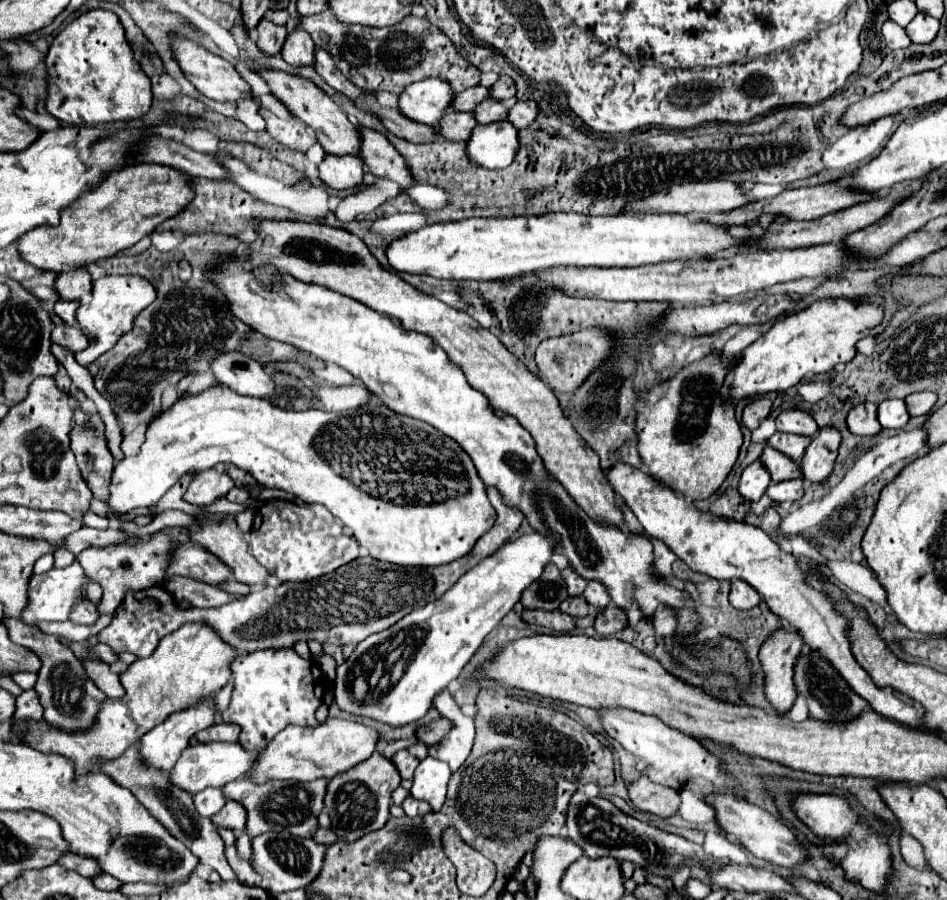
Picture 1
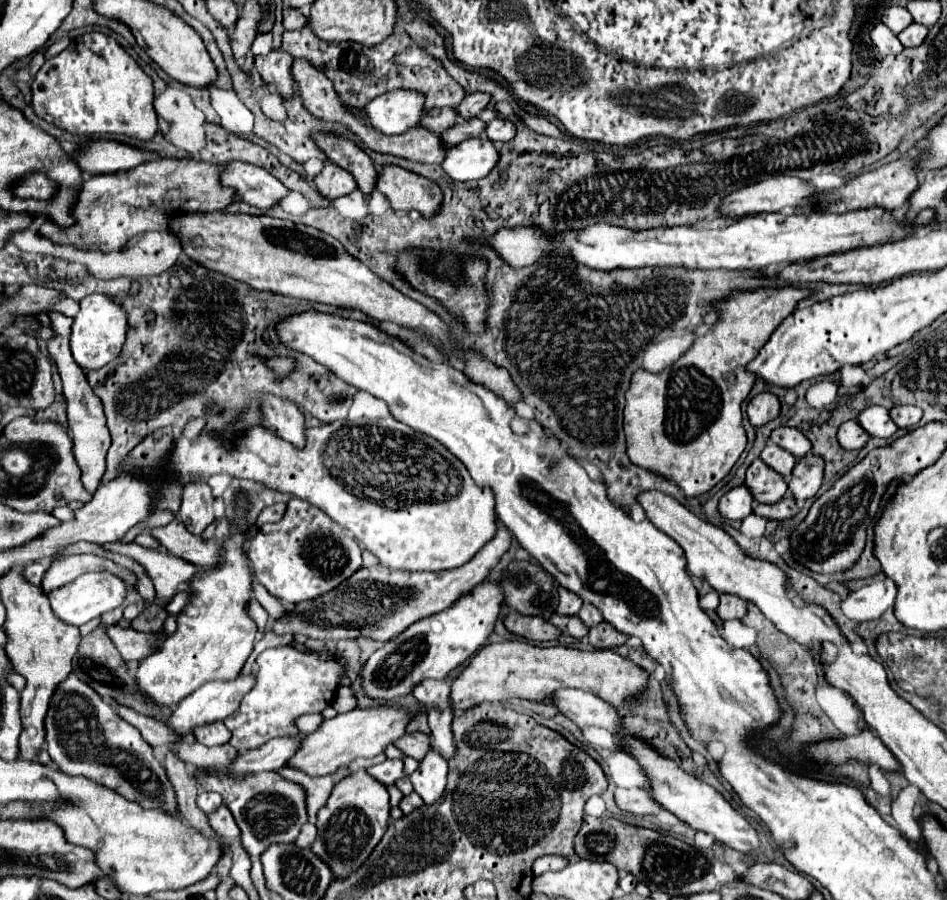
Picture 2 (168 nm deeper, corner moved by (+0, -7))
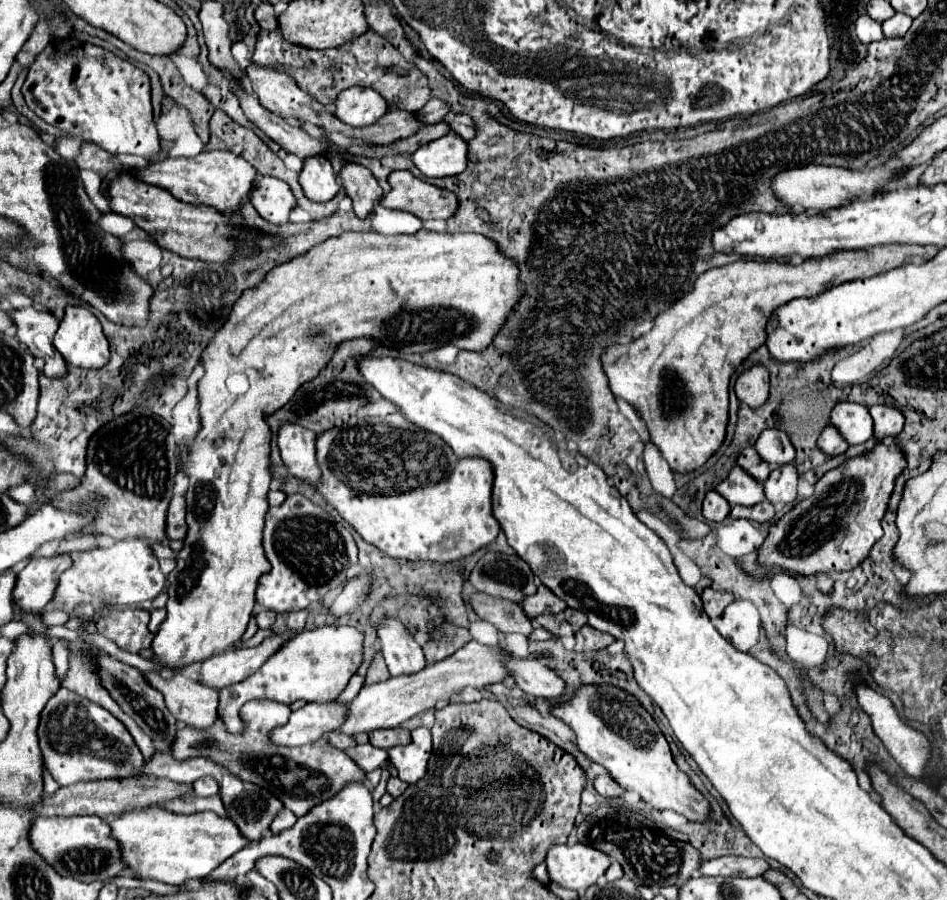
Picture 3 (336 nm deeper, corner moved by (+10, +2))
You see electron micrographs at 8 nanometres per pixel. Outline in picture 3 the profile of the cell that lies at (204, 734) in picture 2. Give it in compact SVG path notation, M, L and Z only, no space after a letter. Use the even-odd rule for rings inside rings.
M145 673L145 679L157 689L167 703L167 709L183 723L209 727L217 717L219 691L203 685L201 681L185 679L181 673L163 677L161 673Z

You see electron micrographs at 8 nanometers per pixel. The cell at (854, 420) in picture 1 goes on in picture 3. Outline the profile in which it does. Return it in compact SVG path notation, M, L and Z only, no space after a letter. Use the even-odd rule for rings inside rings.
M827 425L823 429L823 433L817 439L817 447L825 453L825 455L841 455L847 451L845 441L841 441L841 435L837 433L837 429L831 429L831 425Z

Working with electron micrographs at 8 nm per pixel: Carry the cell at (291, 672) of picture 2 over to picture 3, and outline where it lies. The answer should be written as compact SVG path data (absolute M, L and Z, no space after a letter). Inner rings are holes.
M331 625L313 631L303 631L287 641L281 651L277 651L257 673L241 683L229 685L219 691L219 715L231 733L243 729L239 719L239 709L251 699L271 699L291 705L297 699L303 701L333 701L347 687L349 679L357 673L363 663L363 633L355 627Z

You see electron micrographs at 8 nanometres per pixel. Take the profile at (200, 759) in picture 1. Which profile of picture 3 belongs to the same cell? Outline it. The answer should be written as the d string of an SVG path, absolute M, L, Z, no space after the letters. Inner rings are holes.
M325 701L307 703L299 711L291 713L287 725L273 729L273 741L279 745L307 745L321 739L329 731L337 731L349 715L349 701Z

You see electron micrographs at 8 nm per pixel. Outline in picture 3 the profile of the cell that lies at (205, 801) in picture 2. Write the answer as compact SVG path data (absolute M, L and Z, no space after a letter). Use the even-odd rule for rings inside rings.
M205 775L193 783L193 791L199 797L211 797L219 793L219 783L211 775Z

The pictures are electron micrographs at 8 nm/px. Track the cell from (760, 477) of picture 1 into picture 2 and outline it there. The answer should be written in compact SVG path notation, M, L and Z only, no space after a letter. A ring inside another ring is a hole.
M737 486L729 490L721 500L719 500L719 512L725 518L731 520L743 520L753 512L753 494L747 486Z

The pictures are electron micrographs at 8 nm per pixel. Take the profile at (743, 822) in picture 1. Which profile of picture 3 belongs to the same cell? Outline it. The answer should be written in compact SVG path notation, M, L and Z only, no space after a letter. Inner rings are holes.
M609 683L581 685L569 701L555 703L551 715L573 729L577 749L605 767L623 789L637 791L651 807L673 809L689 821L705 821L709 817L709 801L679 771L655 719L625 689Z

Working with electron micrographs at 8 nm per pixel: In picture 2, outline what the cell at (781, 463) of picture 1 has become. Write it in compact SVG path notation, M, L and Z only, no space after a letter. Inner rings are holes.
M757 458L749 468L747 468L747 478L745 484L749 486L749 490L753 492L757 502L765 502L765 504L773 504L779 502L785 492L787 492L787 482L781 474L777 474L775 470L771 470L761 458Z

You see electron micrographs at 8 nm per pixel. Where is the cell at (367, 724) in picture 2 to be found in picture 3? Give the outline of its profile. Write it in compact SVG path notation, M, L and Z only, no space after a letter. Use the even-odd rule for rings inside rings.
M471 641L465 647L461 647L459 651L455 651L451 657L437 661L433 665L427 665L419 673L389 677L387 681L375 683L369 687L365 685L361 689L361 693L351 701L349 717L343 723L341 731L351 737L353 733L359 733L359 731L369 733L375 729L399 727L403 721L407 721L427 709L433 709L435 705L447 703L449 697L453 693L461 691L463 687L483 689L491 683L497 683L509 675L509 673L505 673L505 667L501 665L501 659L505 659L505 657L507 655L503 653L501 647L489 647L489 645Z

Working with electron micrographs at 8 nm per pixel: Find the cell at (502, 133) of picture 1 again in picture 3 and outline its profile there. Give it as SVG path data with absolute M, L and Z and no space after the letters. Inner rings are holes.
M449 133L421 145L411 155L411 161L427 179L459 175L465 169L465 141Z

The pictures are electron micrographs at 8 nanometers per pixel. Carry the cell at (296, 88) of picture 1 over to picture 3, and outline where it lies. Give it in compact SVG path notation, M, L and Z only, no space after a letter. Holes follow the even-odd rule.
M347 163L339 173L339 179L347 197L353 201L355 215L359 219L367 219L373 213L373 205L383 197L383 191L373 173L357 163Z

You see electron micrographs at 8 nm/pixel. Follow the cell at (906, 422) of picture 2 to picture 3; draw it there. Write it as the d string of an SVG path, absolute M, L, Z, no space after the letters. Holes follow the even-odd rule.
M873 405L871 417L873 417L873 431L875 431L877 441L883 441L885 437L897 437L903 431L905 417L899 409L885 407L885 405Z

